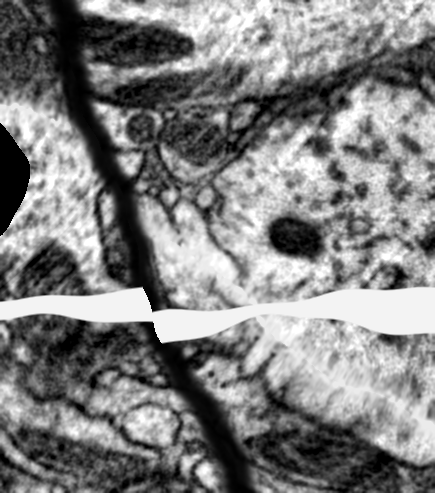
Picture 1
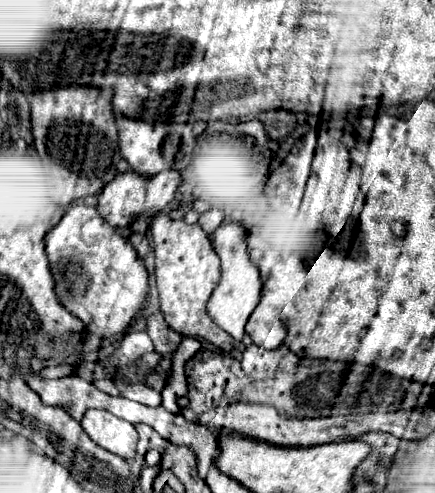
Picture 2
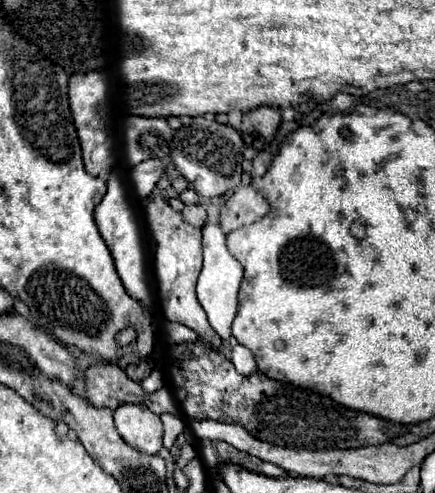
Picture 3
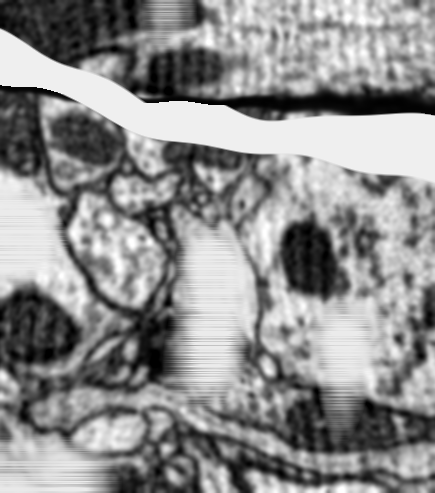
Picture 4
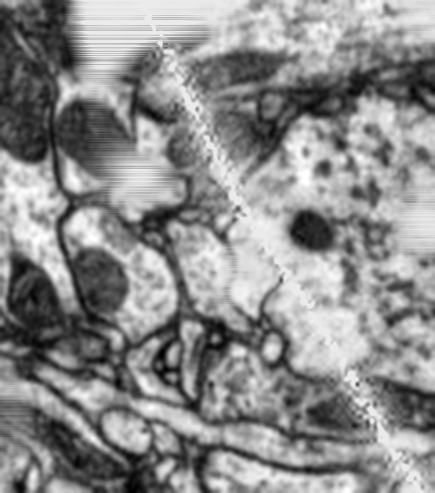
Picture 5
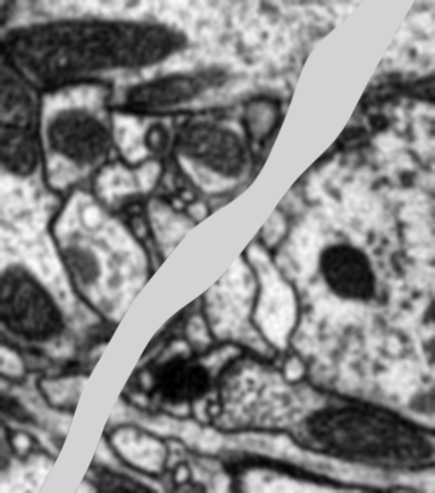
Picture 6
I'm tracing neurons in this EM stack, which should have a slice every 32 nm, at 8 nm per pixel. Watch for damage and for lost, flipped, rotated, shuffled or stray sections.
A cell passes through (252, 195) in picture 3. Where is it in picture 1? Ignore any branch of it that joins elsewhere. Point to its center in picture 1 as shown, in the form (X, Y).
(206, 197)

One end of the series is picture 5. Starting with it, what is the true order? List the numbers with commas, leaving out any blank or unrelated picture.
5, 1, 2, 6, 4, 3

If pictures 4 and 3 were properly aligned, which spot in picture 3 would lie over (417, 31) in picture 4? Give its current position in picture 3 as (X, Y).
(408, 31)

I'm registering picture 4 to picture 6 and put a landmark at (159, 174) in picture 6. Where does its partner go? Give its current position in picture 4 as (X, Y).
(178, 182)

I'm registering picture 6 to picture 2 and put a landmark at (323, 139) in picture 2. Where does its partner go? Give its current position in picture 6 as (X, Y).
(349, 157)

